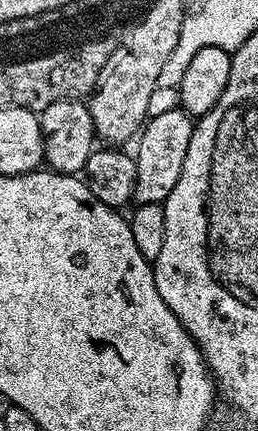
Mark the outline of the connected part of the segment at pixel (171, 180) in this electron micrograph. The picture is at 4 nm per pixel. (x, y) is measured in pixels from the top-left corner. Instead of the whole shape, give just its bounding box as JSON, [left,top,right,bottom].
[134,108,196,204]

